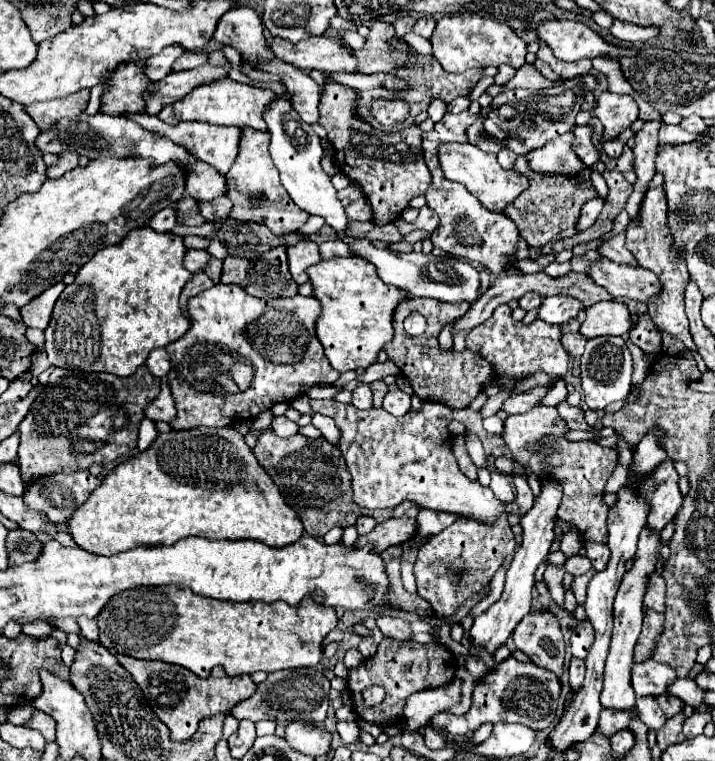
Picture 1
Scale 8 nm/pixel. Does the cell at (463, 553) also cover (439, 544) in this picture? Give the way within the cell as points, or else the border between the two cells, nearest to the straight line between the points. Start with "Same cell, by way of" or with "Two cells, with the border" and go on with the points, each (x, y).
Same cell, by way of (468, 539), (460, 537), (449, 549)

